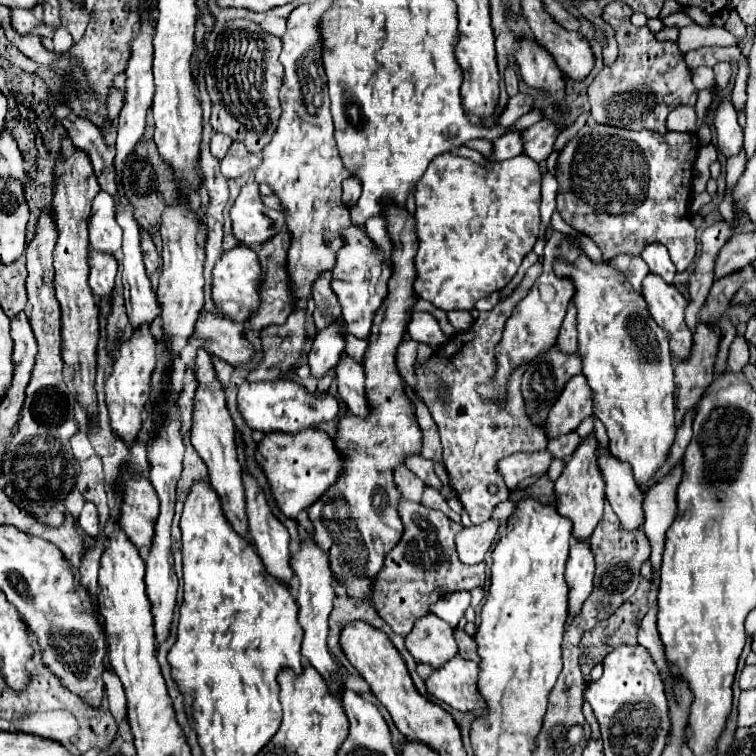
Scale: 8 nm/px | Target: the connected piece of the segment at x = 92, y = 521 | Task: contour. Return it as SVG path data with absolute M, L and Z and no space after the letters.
M89 501L83 505L83 511L81 511L77 523L79 523L79 527L81 527L87 535L91 535L91 537L97 537L97 535L101 533L101 529L99 529L99 519L97 519L97 507L95 507L93 503L89 503Z

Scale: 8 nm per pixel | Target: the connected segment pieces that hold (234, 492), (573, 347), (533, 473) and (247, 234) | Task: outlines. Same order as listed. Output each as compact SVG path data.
M199 347L197 359L195 359L195 379L197 379L197 391L195 391L195 405L193 405L193 427L191 427L191 445L197 449L205 465L209 467L209 481L213 489L217 489L225 517L231 521L235 531L243 537L249 537L247 533L247 515L245 515L245 493L243 493L243 481L241 481L241 465L237 461L235 453L235 425L233 417L225 403L225 391L221 381L217 379L217 373L213 369L213 361L207 349Z
M571 301L567 315L563 319L563 325L561 325L559 337L557 337L557 347L563 353L575 353L577 351L577 315L575 313L577 313L577 307Z
M549 451L513 453L499 461L499 473L511 491L523 489L547 473L551 459L553 455Z
M249 181L243 185L235 205L231 207L231 223L235 237L245 243L265 243L285 227L285 215L269 209L261 201L259 183Z

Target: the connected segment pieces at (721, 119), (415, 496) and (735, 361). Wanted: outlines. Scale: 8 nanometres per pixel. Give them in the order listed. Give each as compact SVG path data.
M729 99L719 101L713 115L713 125L717 133L717 149L725 157L739 155L743 149L743 129L737 123L737 113Z
M405 465L395 469L395 481L397 481L397 487L401 489L401 495L405 499L421 503L421 497L423 497L423 491L427 485L417 475L413 475Z
M743 335L735 337L731 351L729 351L729 371L731 373L739 373L743 369L743 365L749 363L749 351L747 351L747 341Z

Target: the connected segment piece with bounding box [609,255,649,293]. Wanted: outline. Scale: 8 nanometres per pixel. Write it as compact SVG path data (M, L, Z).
M621 255L615 257L613 261L609 261L619 273L623 273L627 277L627 281L633 285L633 289L637 289L637 293L641 293L643 289L643 279L649 275L649 269L645 265L645 261L641 257L631 257L631 255Z

